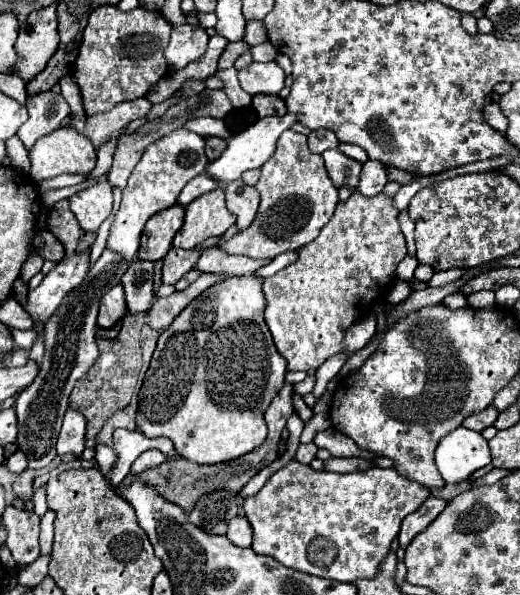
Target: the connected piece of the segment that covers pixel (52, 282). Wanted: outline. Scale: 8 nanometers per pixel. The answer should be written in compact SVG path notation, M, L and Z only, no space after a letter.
M85 252L85 254L75 254L71 260L59 262L49 274L45 274L43 282L41 282L35 290L29 290L27 302L23 304L23 310L31 316L33 322L45 324L45 322L51 318L51 314L55 314L55 310L61 306L63 298L65 298L75 286L79 286L79 282L83 282L83 278L87 276L87 272L89 272L89 252Z

